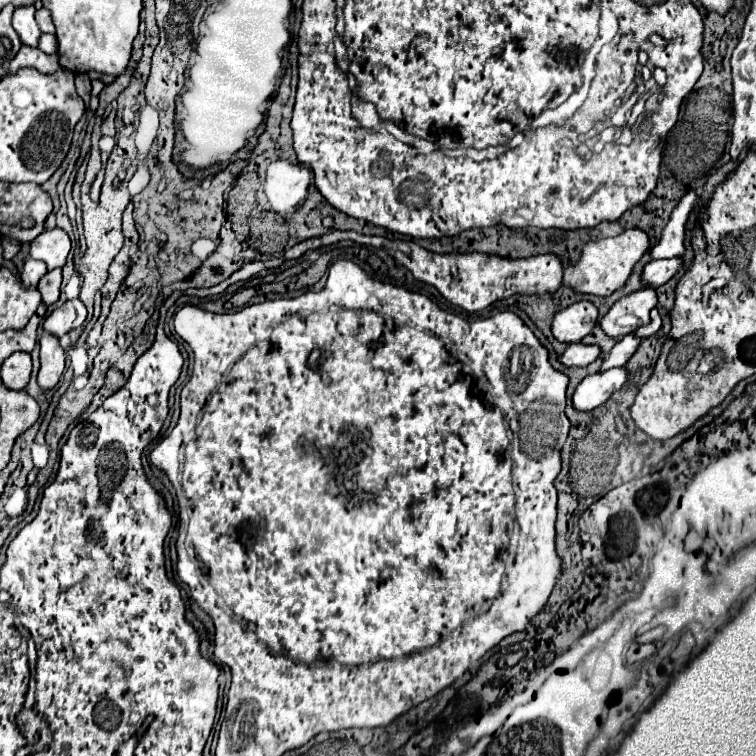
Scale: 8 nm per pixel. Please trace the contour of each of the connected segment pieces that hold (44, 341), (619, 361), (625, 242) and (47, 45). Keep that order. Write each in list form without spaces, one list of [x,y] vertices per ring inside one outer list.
[[[44,334],[40,338],[40,372],[38,384],[44,390],[56,388],[60,376],[64,374],[64,348],[60,346],[56,336]]]
[[[626,334],[610,352],[610,356],[604,360],[602,368],[600,370],[608,370],[608,368],[614,368],[614,366],[624,366],[630,358],[632,358],[632,352],[636,352],[636,344],[640,344],[640,340],[644,338],[636,338],[632,334]]]
[[[628,228],[616,238],[592,240],[582,248],[582,256],[580,256],[578,264],[564,270],[564,284],[572,286],[574,290],[584,292],[584,294],[610,296],[612,292],[624,288],[624,284],[628,282],[634,266],[648,252],[648,248],[650,248],[650,238],[640,228]]]
[[[42,33],[39,39],[38,48],[46,54],[57,53],[57,39],[55,34]]]

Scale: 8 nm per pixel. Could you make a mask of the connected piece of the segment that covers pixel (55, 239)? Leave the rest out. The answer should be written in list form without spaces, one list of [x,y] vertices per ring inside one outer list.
[[[44,230],[30,246],[30,256],[34,260],[46,262],[48,270],[62,268],[66,264],[66,256],[70,252],[70,238],[64,230]]]

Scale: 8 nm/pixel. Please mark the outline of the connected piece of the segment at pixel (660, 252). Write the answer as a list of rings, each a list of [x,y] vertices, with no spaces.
[[[690,190],[680,200],[680,204],[674,208],[674,212],[662,232],[662,238],[652,248],[652,258],[674,258],[674,256],[682,256],[686,252],[686,246],[684,246],[686,222],[690,218],[690,214],[698,208],[698,204],[700,204],[700,196],[696,190]]]

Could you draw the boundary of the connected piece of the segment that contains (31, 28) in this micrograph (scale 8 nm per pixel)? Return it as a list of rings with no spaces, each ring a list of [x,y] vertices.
[[[20,6],[14,10],[14,16],[12,16],[14,30],[20,34],[20,40],[28,46],[36,46],[40,36],[40,28],[34,20],[34,12],[36,12],[34,6]]]

